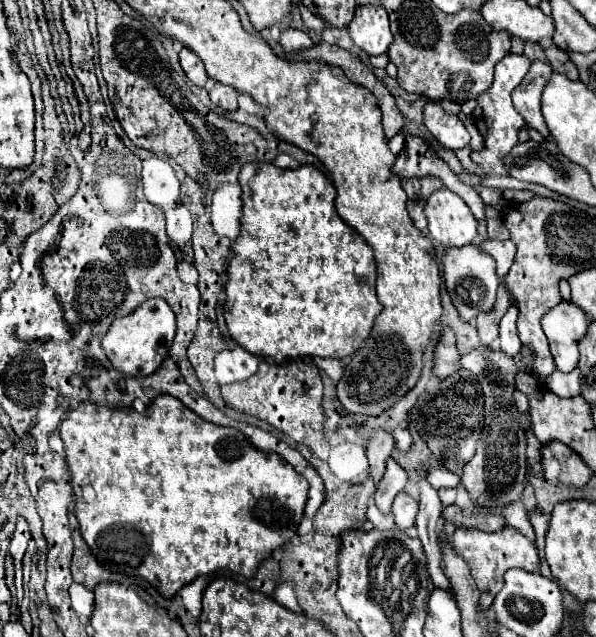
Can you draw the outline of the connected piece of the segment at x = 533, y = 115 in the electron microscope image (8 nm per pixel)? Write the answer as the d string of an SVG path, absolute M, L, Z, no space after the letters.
M533 62L525 78L521 80L521 84L513 90L515 110L525 118L525 122L531 128L541 132L543 136L549 136L549 130L541 114L541 94L551 74L553 74L553 68L549 62Z

